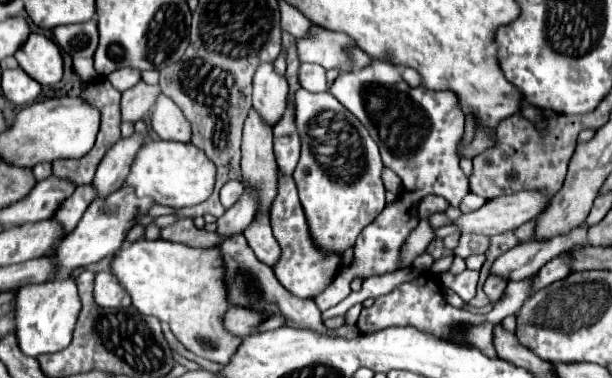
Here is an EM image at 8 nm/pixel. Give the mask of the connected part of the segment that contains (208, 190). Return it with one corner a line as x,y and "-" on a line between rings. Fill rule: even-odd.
148,140
138,150
124,184
130,186
138,198
150,196
156,204
170,208
184,208
196,206
212,194
214,176
216,176
214,162
210,162
206,154
196,146
170,140

